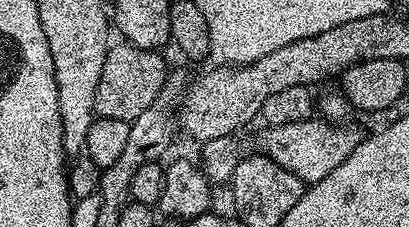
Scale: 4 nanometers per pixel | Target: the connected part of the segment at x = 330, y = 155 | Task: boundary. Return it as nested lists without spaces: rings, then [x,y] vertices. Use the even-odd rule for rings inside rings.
[[[322,118],[275,124],[265,130],[261,155],[272,158],[272,162],[284,166],[284,170],[292,170],[292,174],[296,174],[296,178],[300,178],[306,186],[320,182],[320,178],[328,178],[328,174],[332,174],[332,170],[336,170],[336,166],[340,166],[340,162],[344,162],[344,158],[348,158],[348,154],[352,154],[352,150],[356,150],[358,143],[364,139],[364,132],[353,128],[350,122],[339,126]]]

